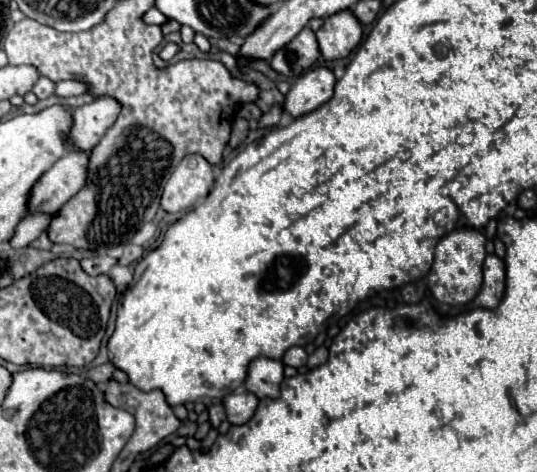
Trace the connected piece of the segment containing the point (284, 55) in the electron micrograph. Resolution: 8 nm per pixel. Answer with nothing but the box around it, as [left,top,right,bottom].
[271,27,319,77]

